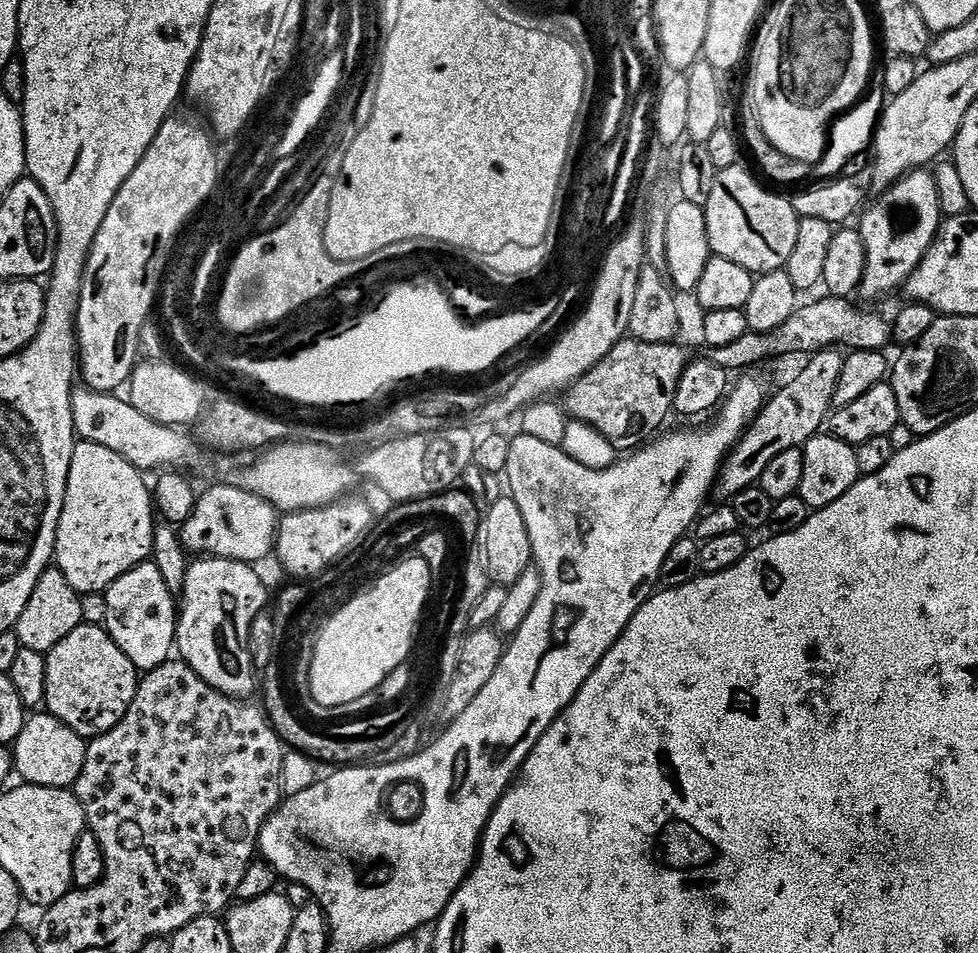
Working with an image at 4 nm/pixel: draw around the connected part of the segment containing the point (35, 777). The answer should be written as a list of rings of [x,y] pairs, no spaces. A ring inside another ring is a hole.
[[[32,714],[24,721],[22,734],[18,734],[14,745],[14,772],[25,784],[37,784],[47,788],[71,789],[86,762],[88,749],[85,737],[79,736],[56,716]]]

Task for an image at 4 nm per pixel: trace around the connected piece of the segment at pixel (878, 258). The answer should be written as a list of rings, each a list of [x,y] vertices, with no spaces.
[[[928,170],[909,172],[897,184],[879,193],[863,209],[859,220],[858,230],[866,246],[866,274],[859,295],[876,300],[895,288],[903,289],[914,270],[918,270],[926,250],[930,250],[942,223],[935,175]]]

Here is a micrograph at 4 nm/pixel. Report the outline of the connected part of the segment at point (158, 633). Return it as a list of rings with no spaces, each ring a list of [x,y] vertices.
[[[145,562],[122,574],[106,589],[102,599],[103,627],[137,670],[152,672],[170,659],[176,647],[178,600],[166,586],[166,578],[162,578],[162,570],[156,564]]]

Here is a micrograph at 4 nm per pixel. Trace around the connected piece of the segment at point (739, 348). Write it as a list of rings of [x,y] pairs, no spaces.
[[[828,296],[824,300],[816,300],[813,304],[801,303],[796,313],[778,330],[773,332],[748,331],[738,342],[730,342],[730,346],[713,348],[710,358],[718,366],[729,370],[750,370],[760,366],[763,360],[771,356],[784,356],[787,352],[804,352],[815,354],[825,350],[835,349],[836,344],[845,344],[848,350],[874,350],[875,352],[887,349],[888,343],[894,340],[894,324],[891,319],[879,316],[876,312],[859,312],[852,305],[853,301],[839,296]]]

